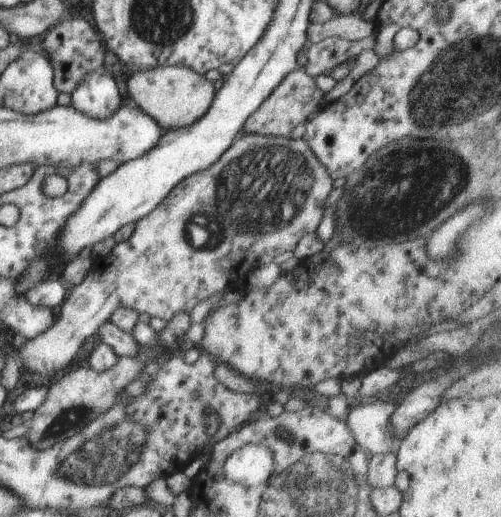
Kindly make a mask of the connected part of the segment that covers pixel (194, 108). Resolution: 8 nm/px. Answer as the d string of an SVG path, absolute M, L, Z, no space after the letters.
M161 65L134 72L128 82L128 94L143 112L163 129L179 130L190 126L206 114L216 96L213 83L205 75L184 65Z

